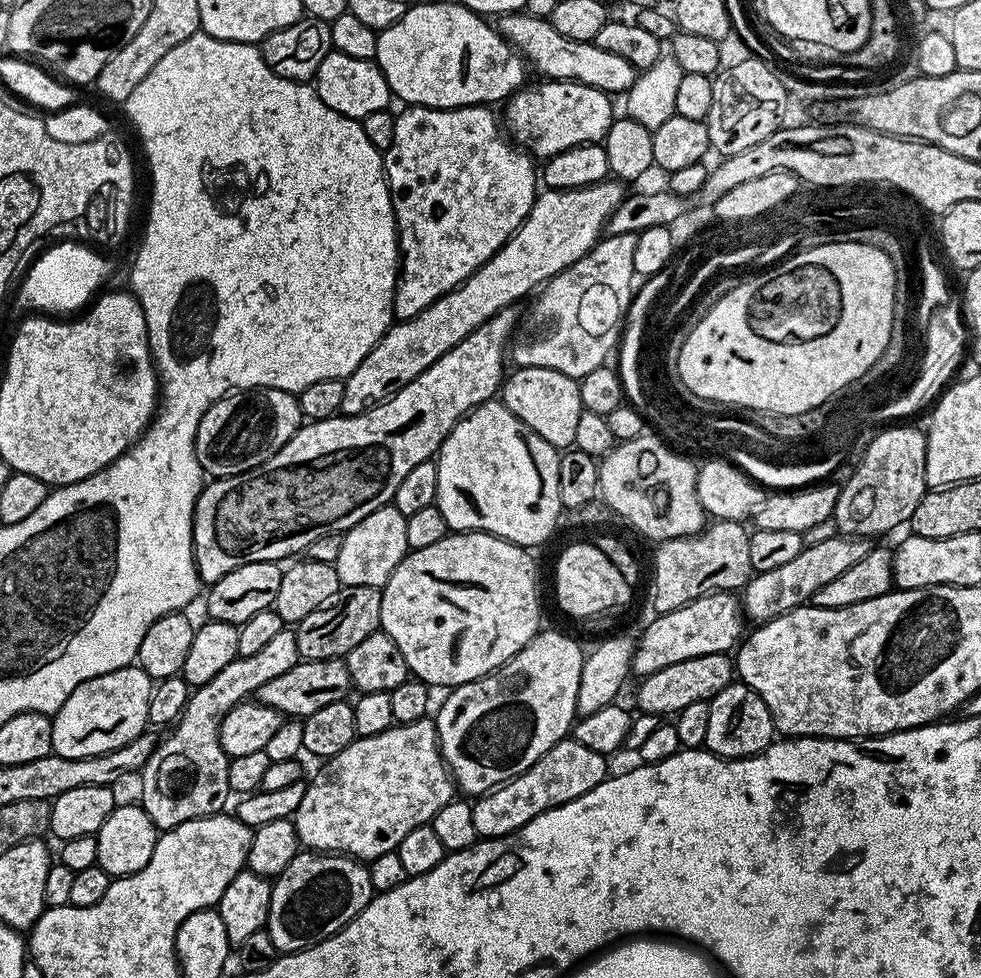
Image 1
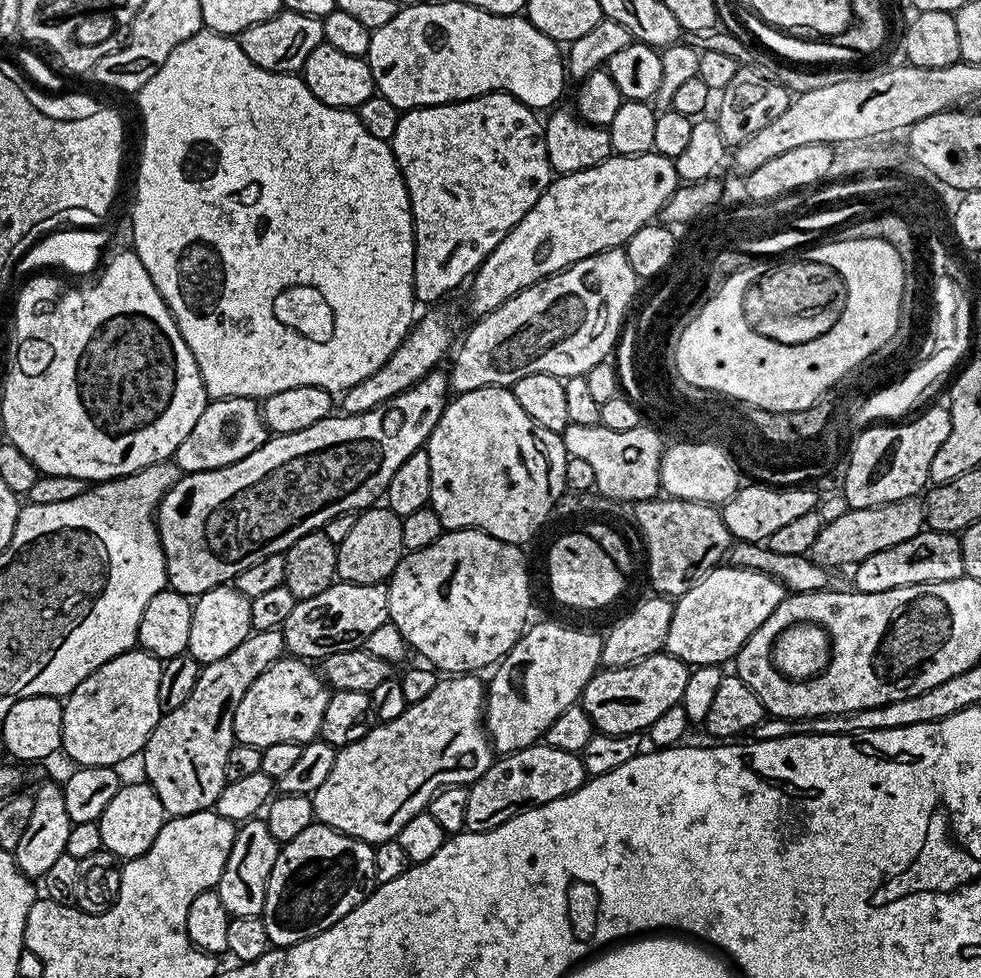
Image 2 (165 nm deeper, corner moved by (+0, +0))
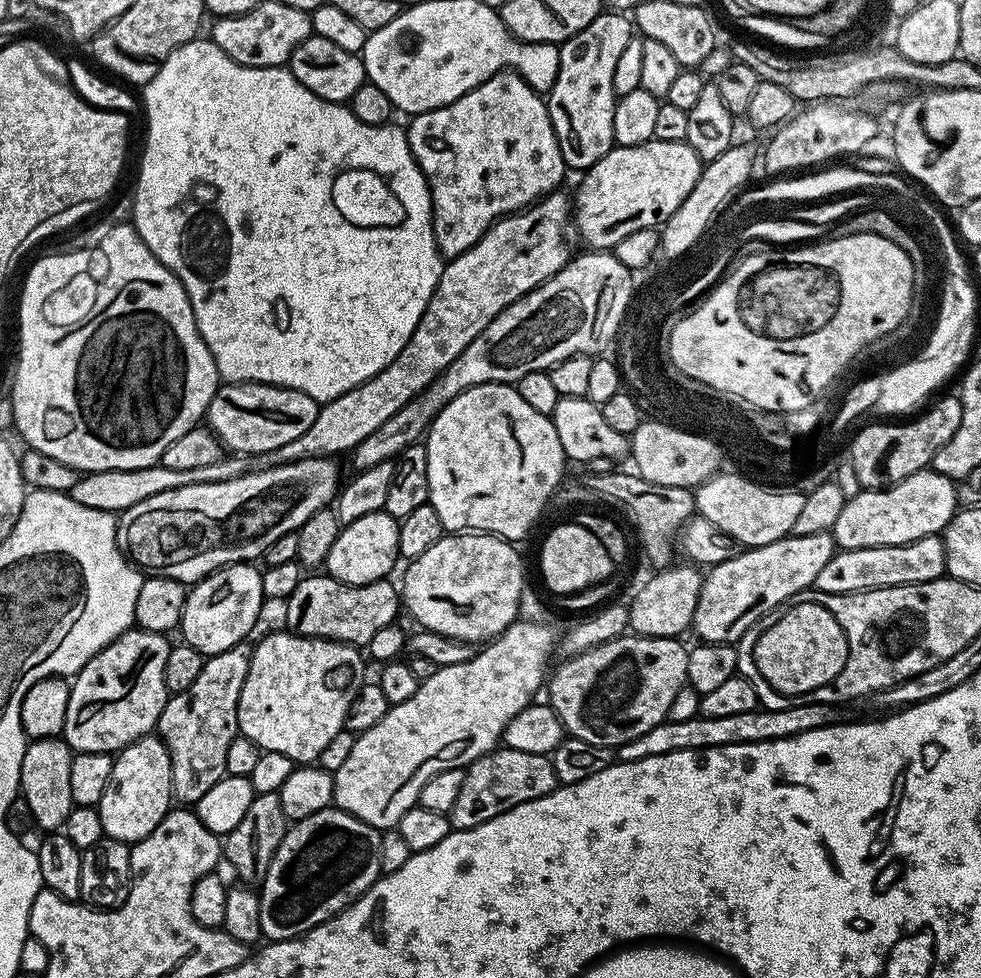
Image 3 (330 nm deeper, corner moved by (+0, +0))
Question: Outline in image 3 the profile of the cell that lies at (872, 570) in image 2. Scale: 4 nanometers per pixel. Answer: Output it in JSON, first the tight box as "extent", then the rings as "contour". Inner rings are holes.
{"extent":[814,535,946,595],"contour":[[[939,535],[918,538],[909,544],[840,550],[822,566],[814,585],[815,591],[844,595],[846,592],[869,592],[875,588],[893,588],[903,584],[921,584],[939,580],[946,572],[944,542]]]}

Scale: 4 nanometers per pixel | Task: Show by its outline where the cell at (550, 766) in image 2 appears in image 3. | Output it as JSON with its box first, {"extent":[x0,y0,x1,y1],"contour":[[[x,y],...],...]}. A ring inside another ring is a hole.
{"extent":[450,746,557,830],"contour":[[[507,746],[497,747],[468,765],[462,791],[454,801],[450,813],[452,827],[456,830],[470,830],[474,826],[482,826],[482,822],[490,822],[490,818],[498,818],[506,814],[506,810],[522,806],[522,802],[542,798],[557,787],[554,766],[548,756],[526,754]]]}

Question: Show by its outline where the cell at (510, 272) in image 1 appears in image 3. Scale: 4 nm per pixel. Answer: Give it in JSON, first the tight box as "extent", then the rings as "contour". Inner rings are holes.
{"extent":[574,138,702,250],"contour":[[[655,138],[638,146],[621,148],[613,146],[594,166],[583,173],[580,185],[574,192],[574,228],[580,231],[587,247],[592,250],[612,250],[626,234],[634,234],[634,230],[656,228],[682,206],[686,194],[694,190],[694,182],[698,182],[702,161],[700,156],[687,142],[662,142]]]}

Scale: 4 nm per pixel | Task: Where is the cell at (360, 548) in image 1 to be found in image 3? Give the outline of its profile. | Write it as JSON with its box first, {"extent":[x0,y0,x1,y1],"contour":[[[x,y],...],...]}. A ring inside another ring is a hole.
{"extent":[326,510,400,584],"contour":[[[383,510],[366,514],[366,518],[358,518],[358,522],[343,525],[338,538],[334,538],[334,546],[330,546],[326,565],[327,575],[343,584],[369,584],[375,580],[385,579],[400,556],[399,529],[398,521]]]}

